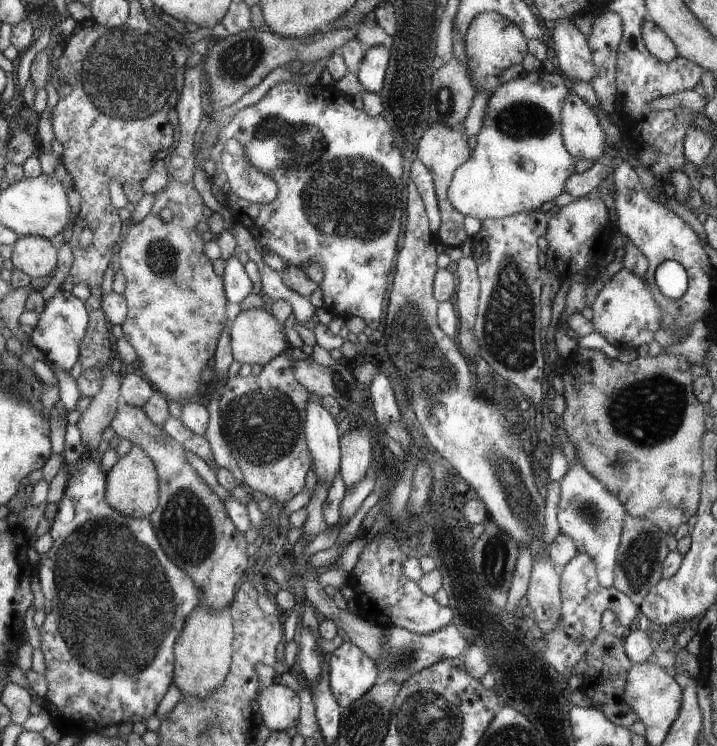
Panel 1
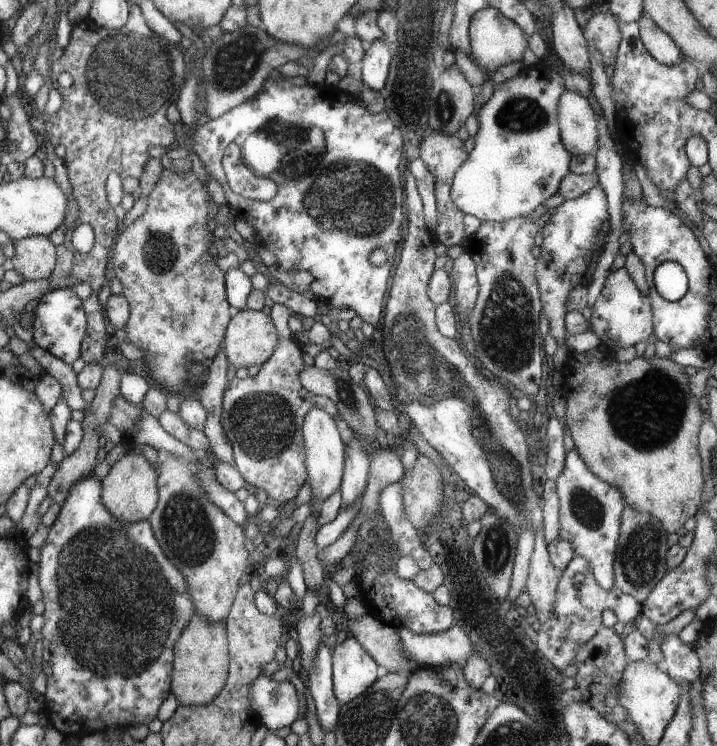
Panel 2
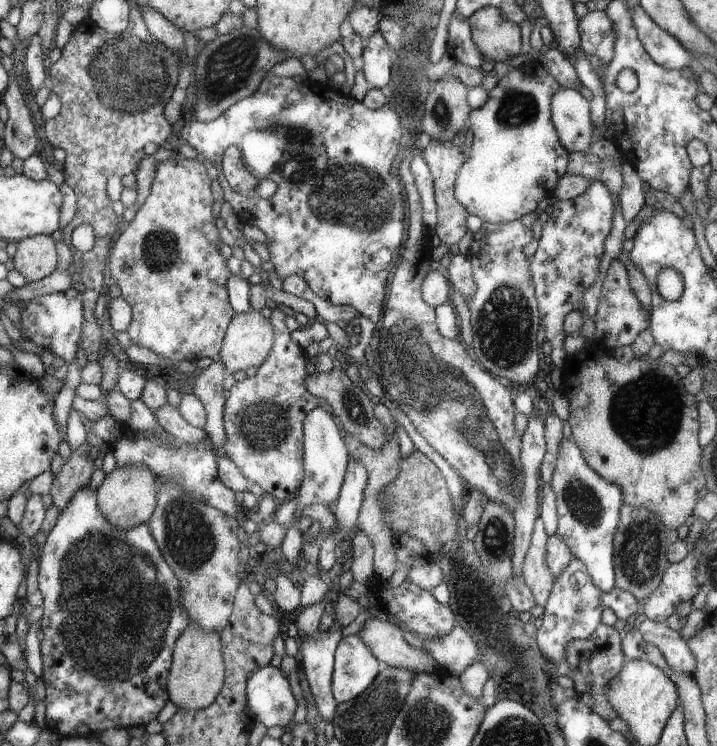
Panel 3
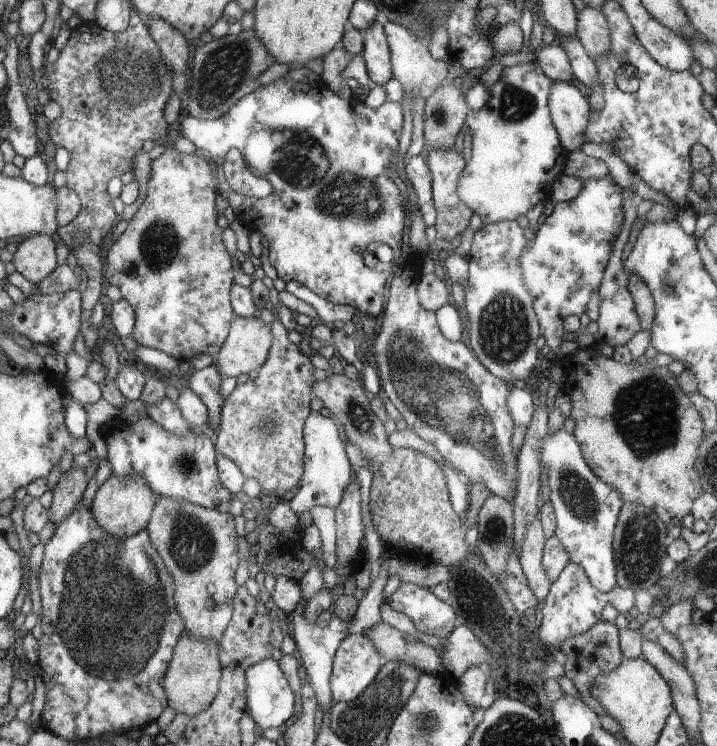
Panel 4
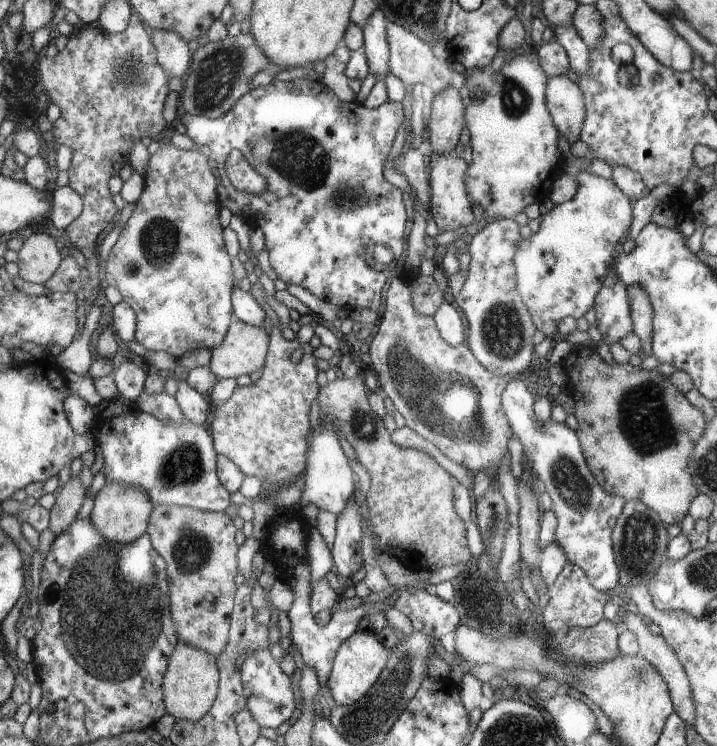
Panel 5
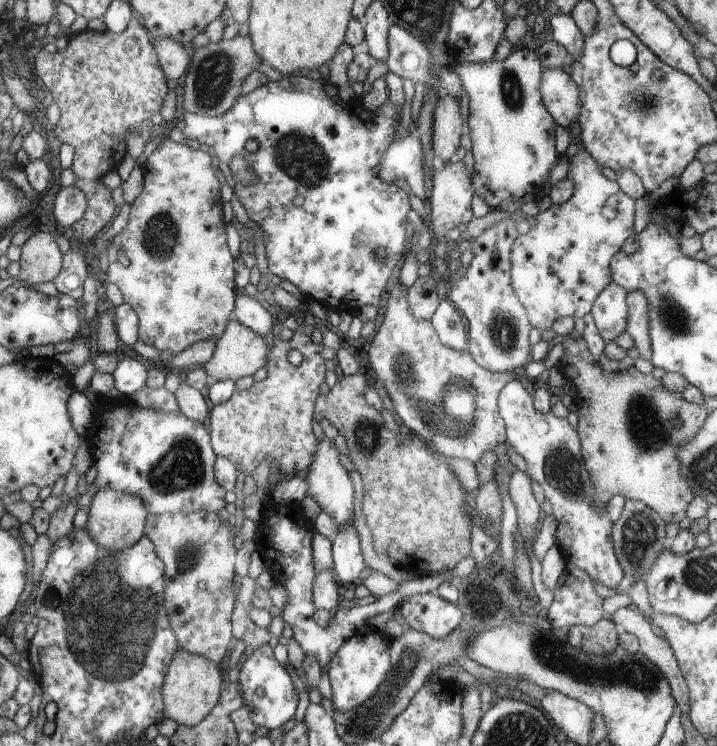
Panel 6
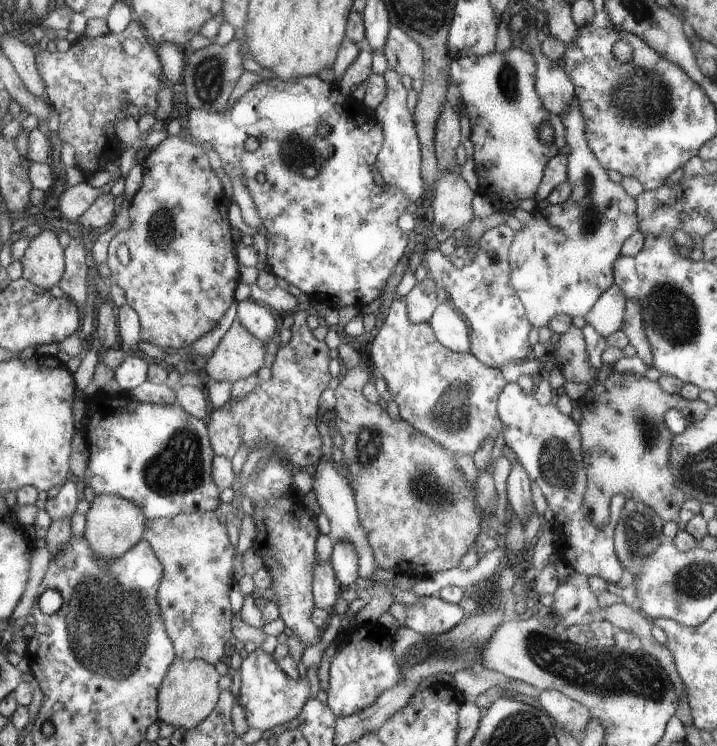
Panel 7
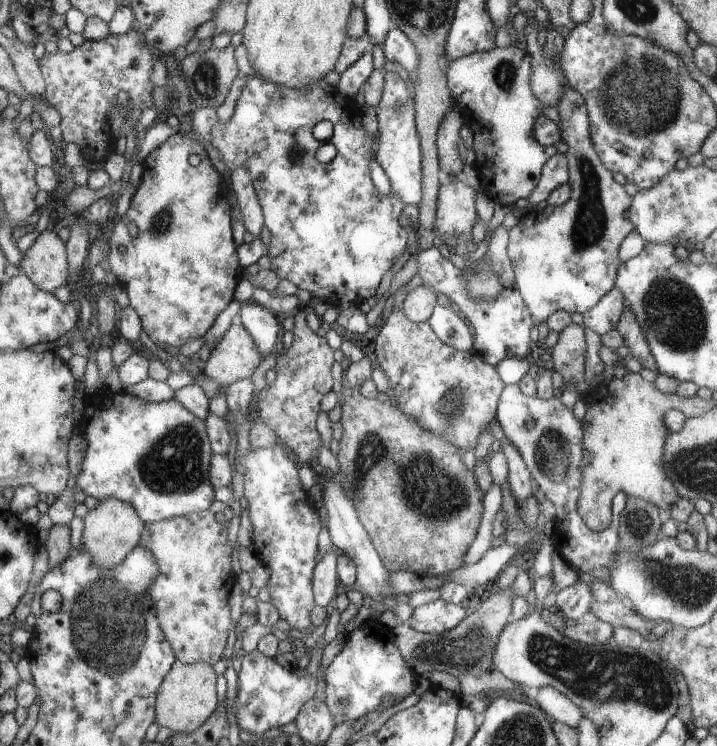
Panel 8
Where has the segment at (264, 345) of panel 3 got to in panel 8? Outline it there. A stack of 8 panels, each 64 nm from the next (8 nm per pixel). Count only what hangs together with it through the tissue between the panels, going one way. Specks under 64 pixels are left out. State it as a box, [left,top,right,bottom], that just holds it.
[203,321,262,385]

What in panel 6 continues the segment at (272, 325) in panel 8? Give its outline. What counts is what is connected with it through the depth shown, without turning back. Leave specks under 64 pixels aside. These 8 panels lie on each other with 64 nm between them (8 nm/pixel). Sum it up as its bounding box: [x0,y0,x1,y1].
[235,295,272,336]

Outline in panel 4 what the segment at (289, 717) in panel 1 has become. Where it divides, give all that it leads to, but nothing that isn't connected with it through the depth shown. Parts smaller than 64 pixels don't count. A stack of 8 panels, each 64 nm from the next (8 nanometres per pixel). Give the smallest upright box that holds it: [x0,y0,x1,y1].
[246,660,293,728]

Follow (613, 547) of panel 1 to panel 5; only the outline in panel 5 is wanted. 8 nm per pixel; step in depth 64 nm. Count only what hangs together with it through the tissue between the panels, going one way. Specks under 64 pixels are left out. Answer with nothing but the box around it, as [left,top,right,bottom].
[502,378,625,592]

